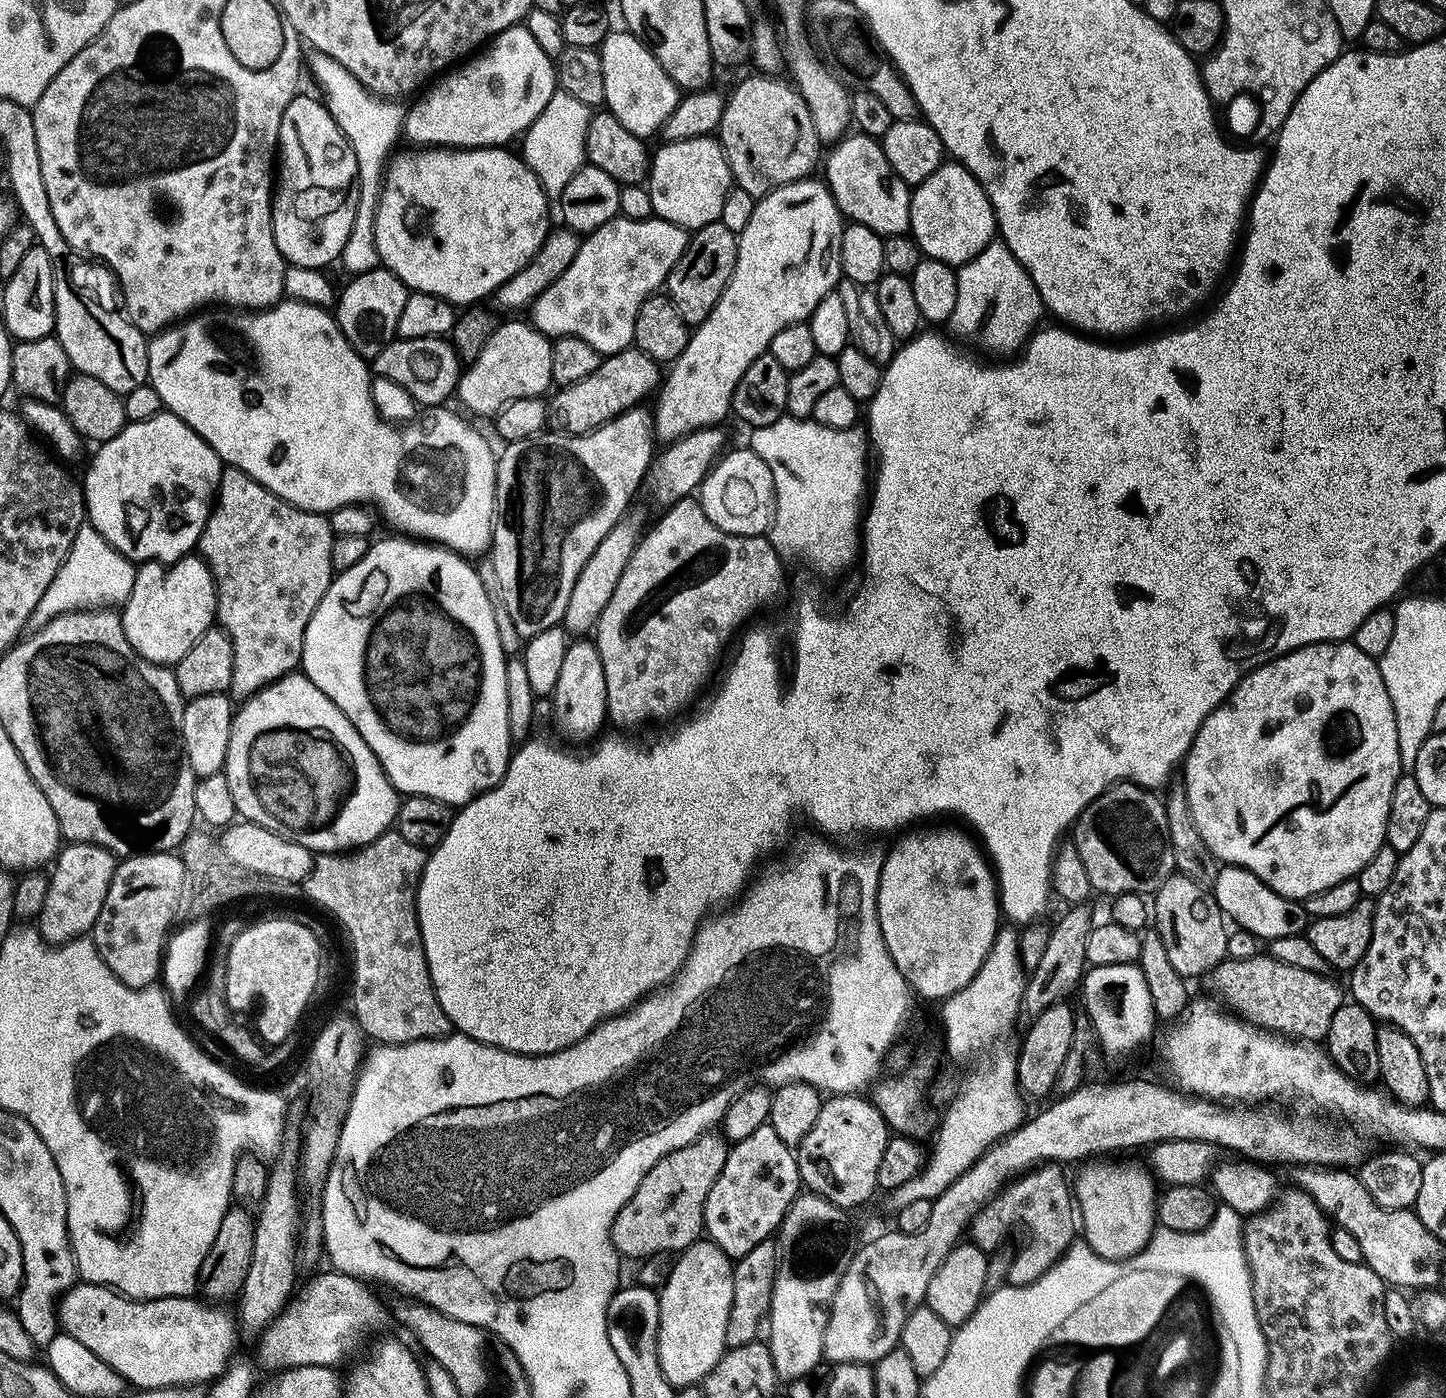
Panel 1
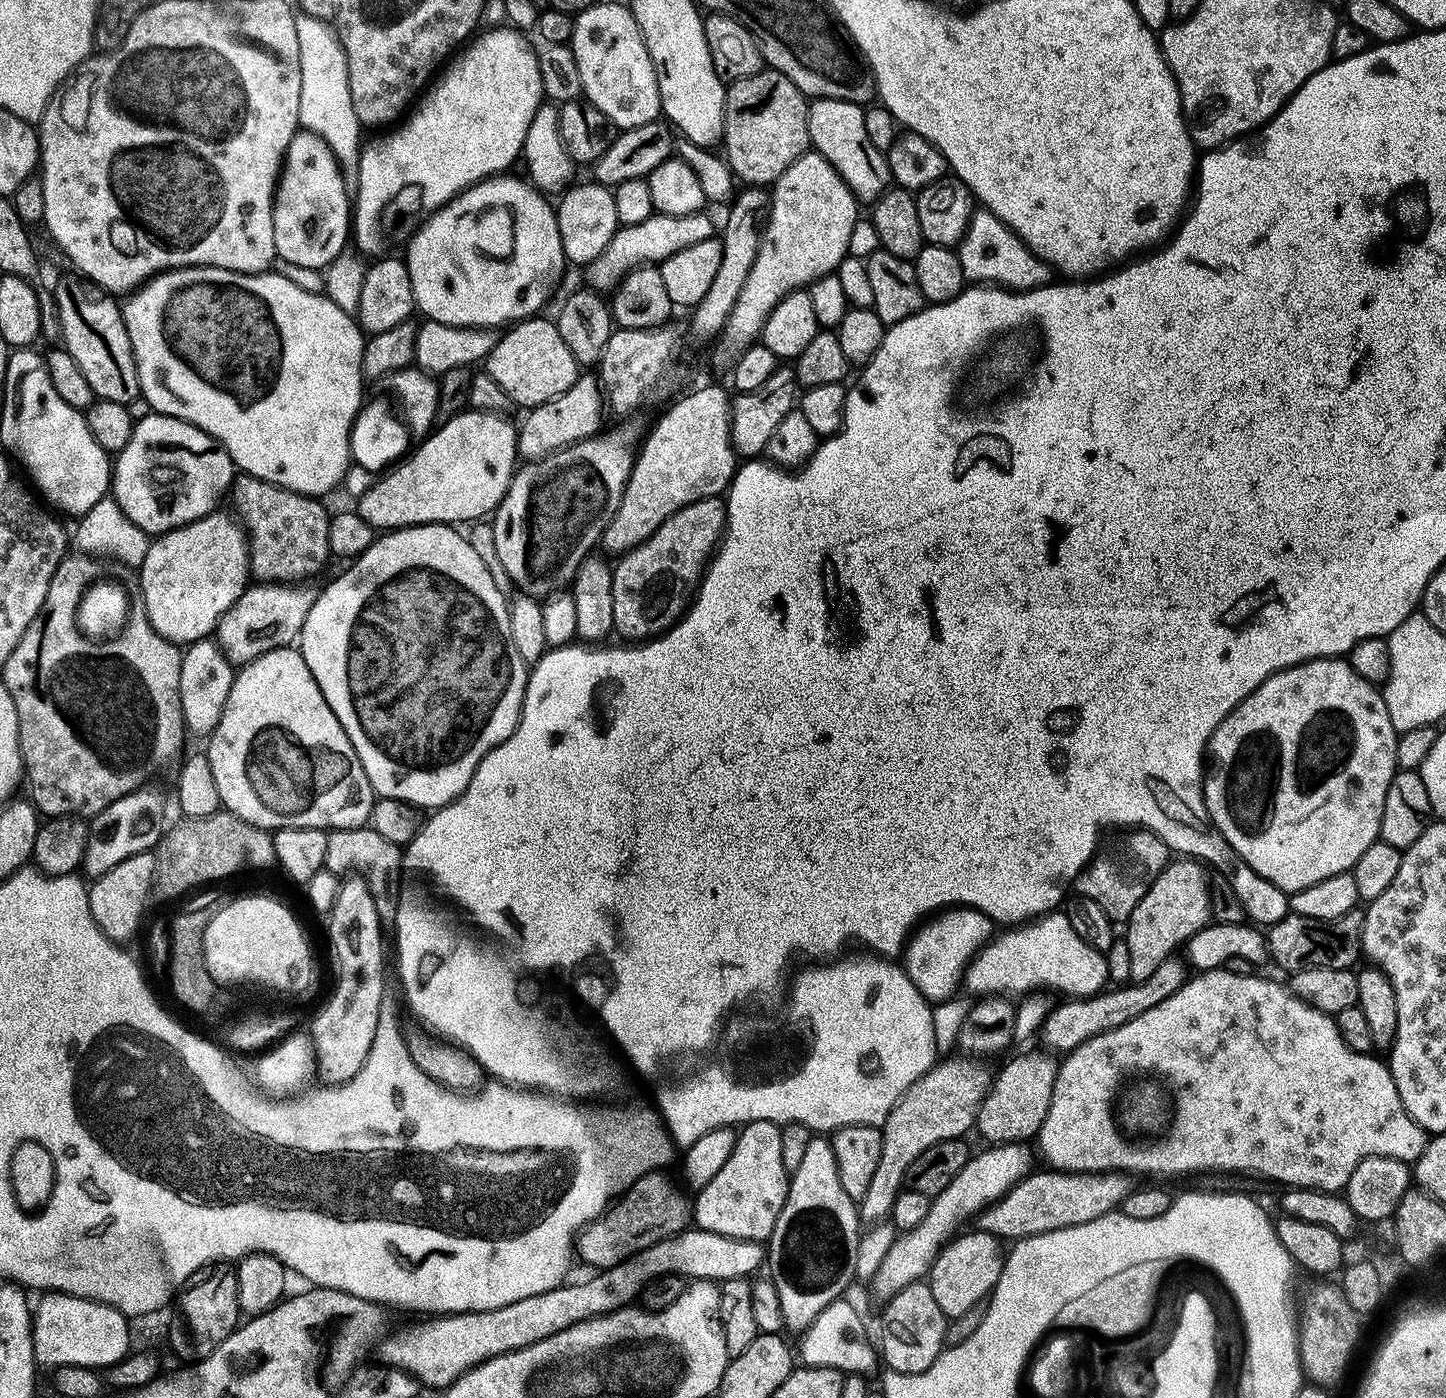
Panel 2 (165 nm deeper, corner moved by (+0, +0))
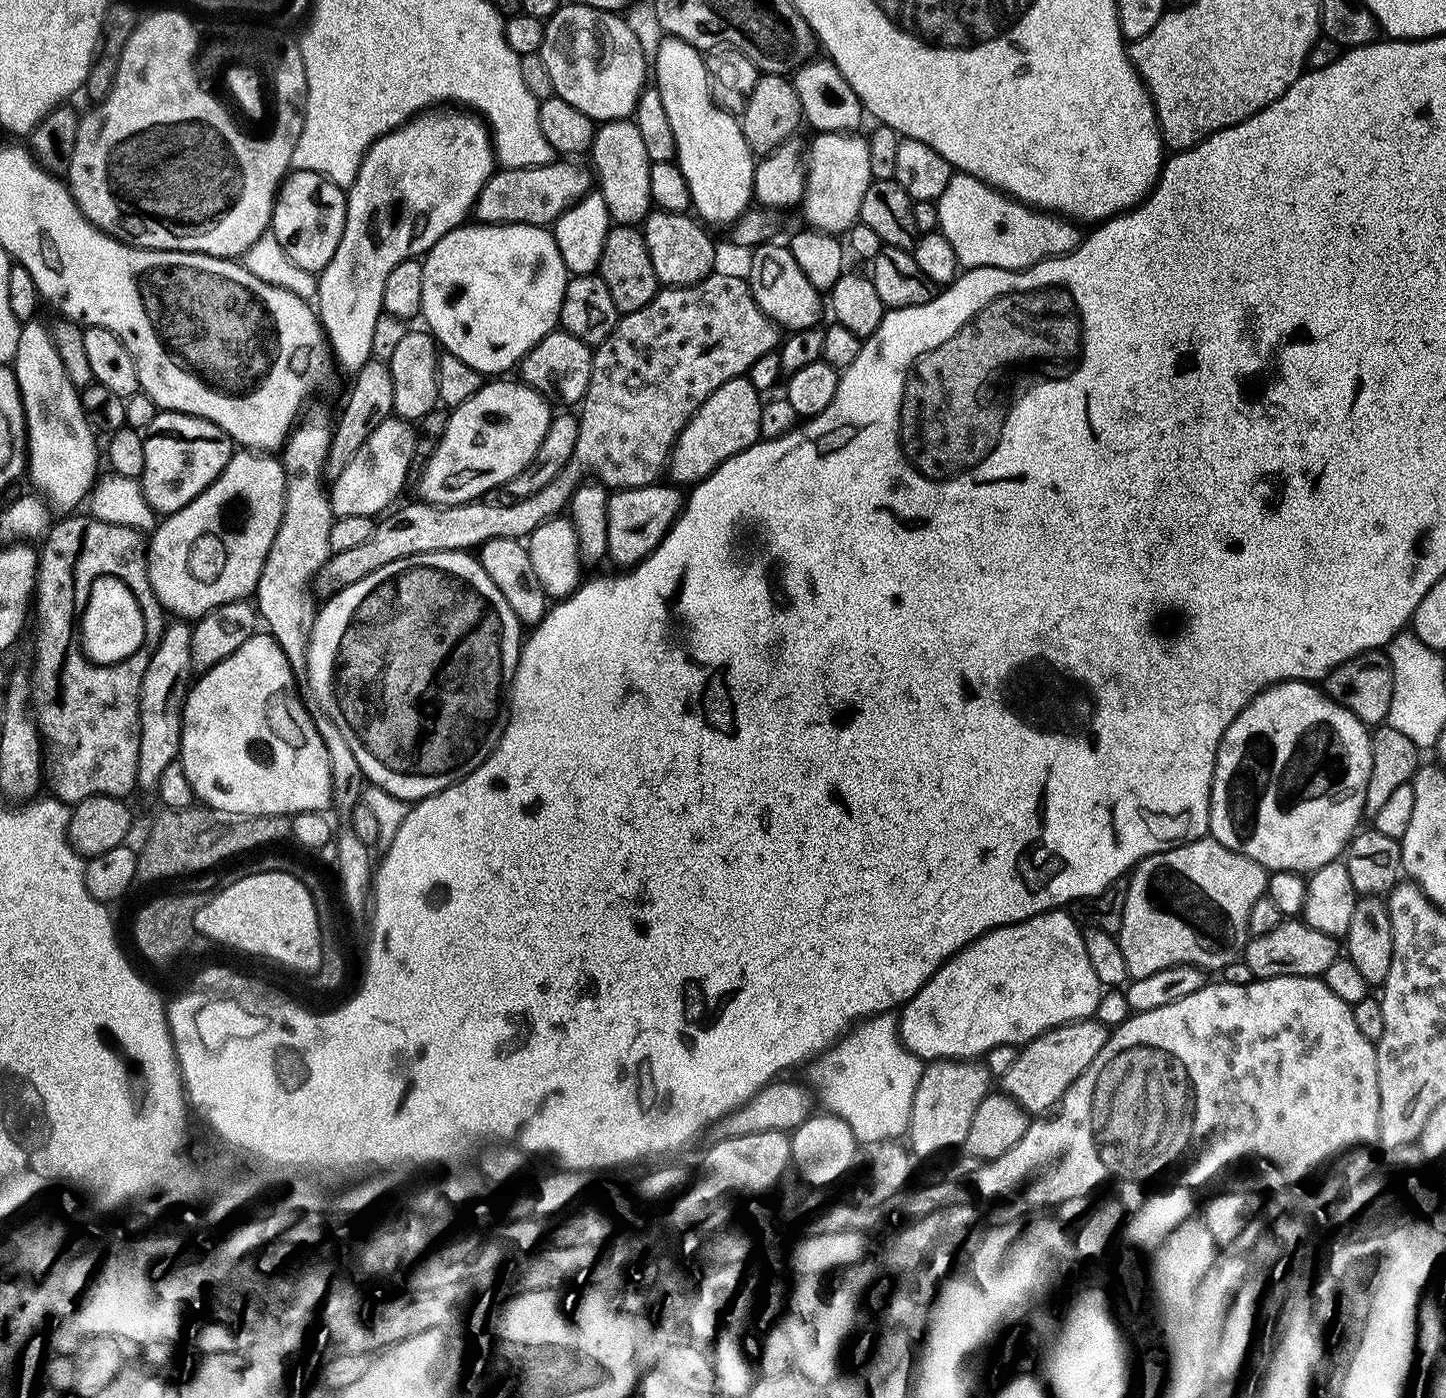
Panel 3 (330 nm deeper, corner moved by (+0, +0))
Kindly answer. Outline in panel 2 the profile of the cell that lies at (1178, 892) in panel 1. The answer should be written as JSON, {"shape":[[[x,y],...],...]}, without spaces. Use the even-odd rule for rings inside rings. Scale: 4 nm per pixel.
{"shape":[[[1172,956],[1167,958],[1162,962],[1162,966],[1158,966],[1154,970],[1150,978],[1135,981],[1127,990],[1112,990],[1116,992],[1101,990],[1094,996],[1068,998],[1063,1001],[1065,1004],[1057,1003],[1049,1015],[1043,1019],[1038,1033],[1043,1047],[1056,1054],[1070,1053],[1082,1042],[1103,1032],[1114,1030],[1118,1026],[1138,1018],[1138,1014],[1153,1009],[1159,1002],[1165,1001],[1170,994],[1176,993],[1188,978],[1185,963],[1176,959]]]}

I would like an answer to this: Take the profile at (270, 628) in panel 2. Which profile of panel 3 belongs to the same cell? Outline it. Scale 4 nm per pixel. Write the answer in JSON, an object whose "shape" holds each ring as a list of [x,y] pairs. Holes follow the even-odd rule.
{"shape":[[[580,439],[575,442],[575,449],[566,466],[559,471],[550,483],[547,483],[542,490],[535,492],[532,496],[524,500],[509,501],[508,504],[492,504],[490,500],[472,501],[469,504],[458,505],[436,505],[422,500],[417,500],[397,510],[396,513],[385,515],[376,525],[376,530],[371,538],[353,549],[335,552],[328,557],[327,563],[323,565],[314,581],[315,593],[322,598],[327,598],[333,593],[353,585],[354,582],[361,581],[374,570],[381,569],[382,566],[389,565],[390,562],[398,561],[400,558],[410,557],[418,553],[430,552],[455,552],[469,551],[479,547],[486,541],[494,538],[514,537],[525,539],[544,520],[552,519],[556,515],[561,515],[571,503],[572,496],[576,488],[591,473],[592,464],[580,464]]]}

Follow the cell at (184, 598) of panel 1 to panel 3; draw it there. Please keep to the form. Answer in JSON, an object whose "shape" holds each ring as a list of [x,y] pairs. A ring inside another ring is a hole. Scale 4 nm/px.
{"shape":[[[256,450],[233,451],[230,462],[226,462],[226,470],[222,470],[222,474],[218,474],[218,478],[214,478],[214,482],[210,482],[210,486],[206,486],[206,490],[202,490],[202,494],[198,494],[198,498],[194,498],[194,502],[190,502],[182,510],[165,515],[157,523],[156,531],[151,533],[146,544],[148,550],[148,577],[150,578],[151,595],[158,598],[158,602],[163,606],[165,613],[176,618],[199,618],[218,606],[229,604],[235,600],[243,600],[255,593],[256,583],[262,574],[262,566],[266,562],[266,554],[270,554],[274,534],[278,534],[278,526],[282,522],[282,514],[284,513],[284,465],[277,457],[275,460],[272,456],[275,455],[261,454]]]}

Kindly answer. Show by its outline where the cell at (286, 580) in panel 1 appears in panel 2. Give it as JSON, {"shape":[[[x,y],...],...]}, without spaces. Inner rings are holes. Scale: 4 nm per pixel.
{"shape":[[[240,474],[233,479],[230,489],[230,501],[236,507],[235,515],[248,538],[248,562],[250,572],[257,581],[273,584],[295,585],[297,582],[308,582],[319,574],[324,563],[330,560],[329,509],[320,505],[321,501],[314,496],[302,496],[300,493],[266,482],[257,476]]]}

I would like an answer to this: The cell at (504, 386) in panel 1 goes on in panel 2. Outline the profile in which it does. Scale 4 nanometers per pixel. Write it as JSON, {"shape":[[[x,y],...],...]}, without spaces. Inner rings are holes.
{"shape":[[[529,318],[521,320],[509,327],[496,341],[494,350],[490,350],[486,361],[486,372],[502,388],[513,405],[521,404],[524,410],[537,408],[542,402],[550,402],[558,394],[570,390],[578,375],[578,365],[574,354],[570,354],[570,346],[562,342],[562,334],[558,334],[555,319],[540,320]]]}

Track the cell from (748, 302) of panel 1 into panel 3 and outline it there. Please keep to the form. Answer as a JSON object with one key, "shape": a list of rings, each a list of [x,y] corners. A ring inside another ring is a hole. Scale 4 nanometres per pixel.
{"shape":[[[822,132],[813,135],[806,152],[808,184],[804,188],[802,209],[813,229],[833,234],[847,233],[857,223],[862,198],[873,182],[870,174],[870,150],[863,135],[847,132]]]}

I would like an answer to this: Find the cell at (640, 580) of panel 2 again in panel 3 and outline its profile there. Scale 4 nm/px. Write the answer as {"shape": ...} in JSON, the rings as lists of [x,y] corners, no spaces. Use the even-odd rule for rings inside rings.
{"shape":[[[664,482],[648,484],[644,488],[616,490],[608,497],[608,551],[625,552],[632,562],[639,562],[660,545],[678,515],[678,504],[668,500]]]}

